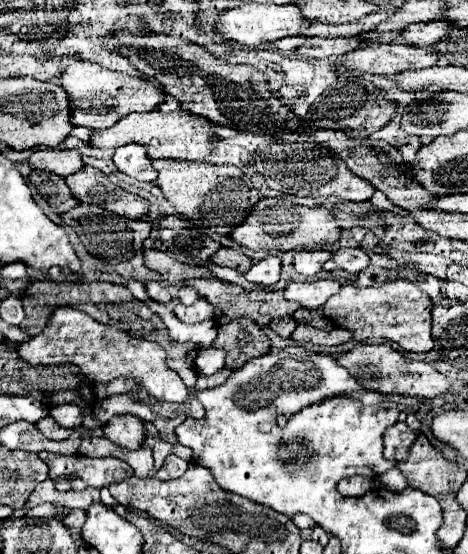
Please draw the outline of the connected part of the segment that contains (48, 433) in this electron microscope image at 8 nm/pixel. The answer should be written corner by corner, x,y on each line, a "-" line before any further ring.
52,416
42,418
36,426
38,426
38,430
40,430
46,438
52,438
52,440
66,440
70,434
80,432
80,428
64,428
64,426
60,426

